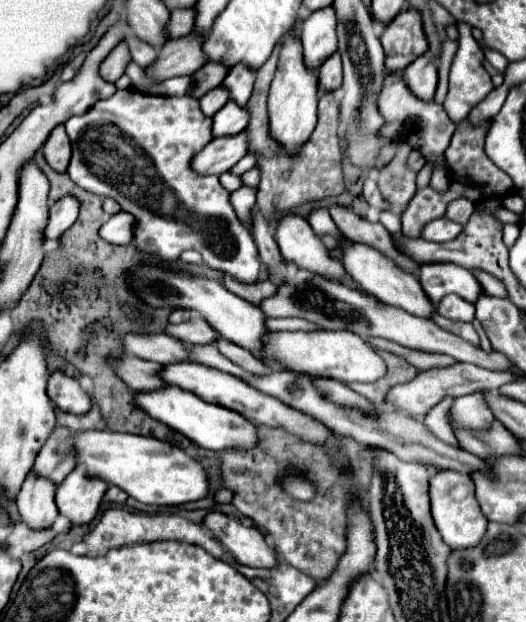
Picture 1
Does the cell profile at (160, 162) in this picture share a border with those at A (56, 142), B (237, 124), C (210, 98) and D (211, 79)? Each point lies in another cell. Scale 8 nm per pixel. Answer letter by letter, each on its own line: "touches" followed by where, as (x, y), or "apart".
A: touches (70, 145)
B: touches (210, 128)
C: touches (201, 111)
D: touches (191, 97)

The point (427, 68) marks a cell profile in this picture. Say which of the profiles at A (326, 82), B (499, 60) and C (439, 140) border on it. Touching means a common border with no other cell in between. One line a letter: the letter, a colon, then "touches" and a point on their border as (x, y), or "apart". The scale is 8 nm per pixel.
A: apart
B: apart
C: touches (412, 92)

